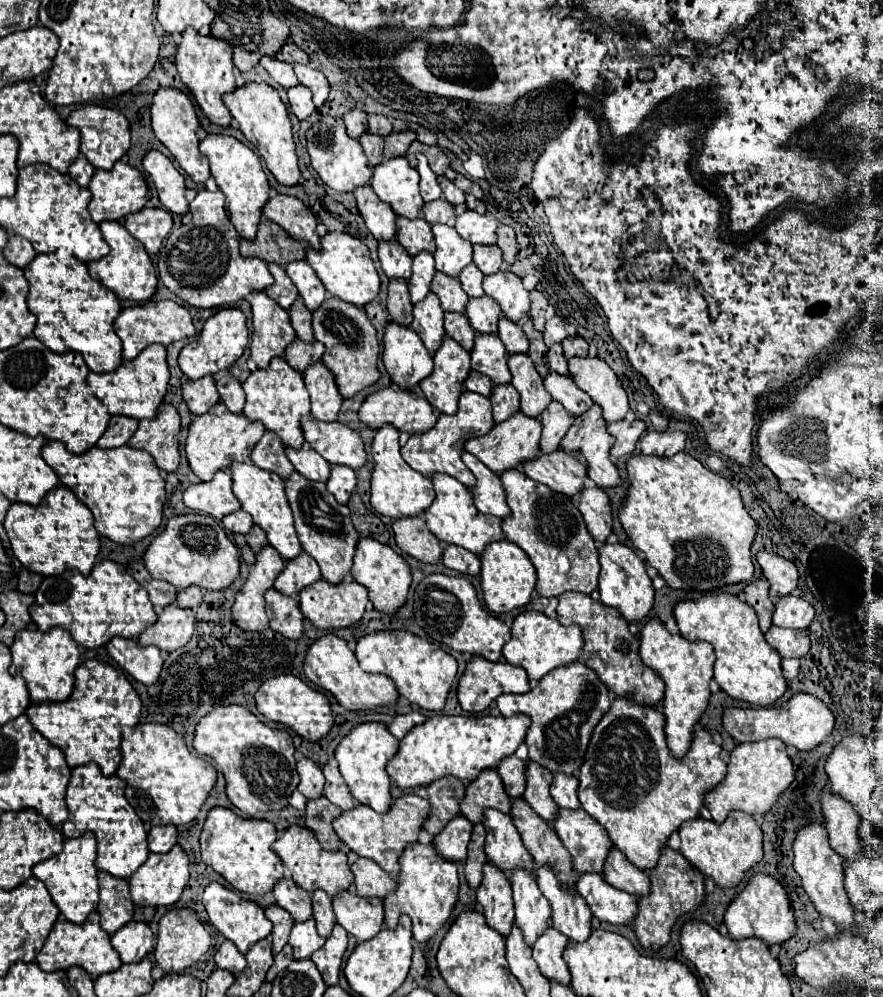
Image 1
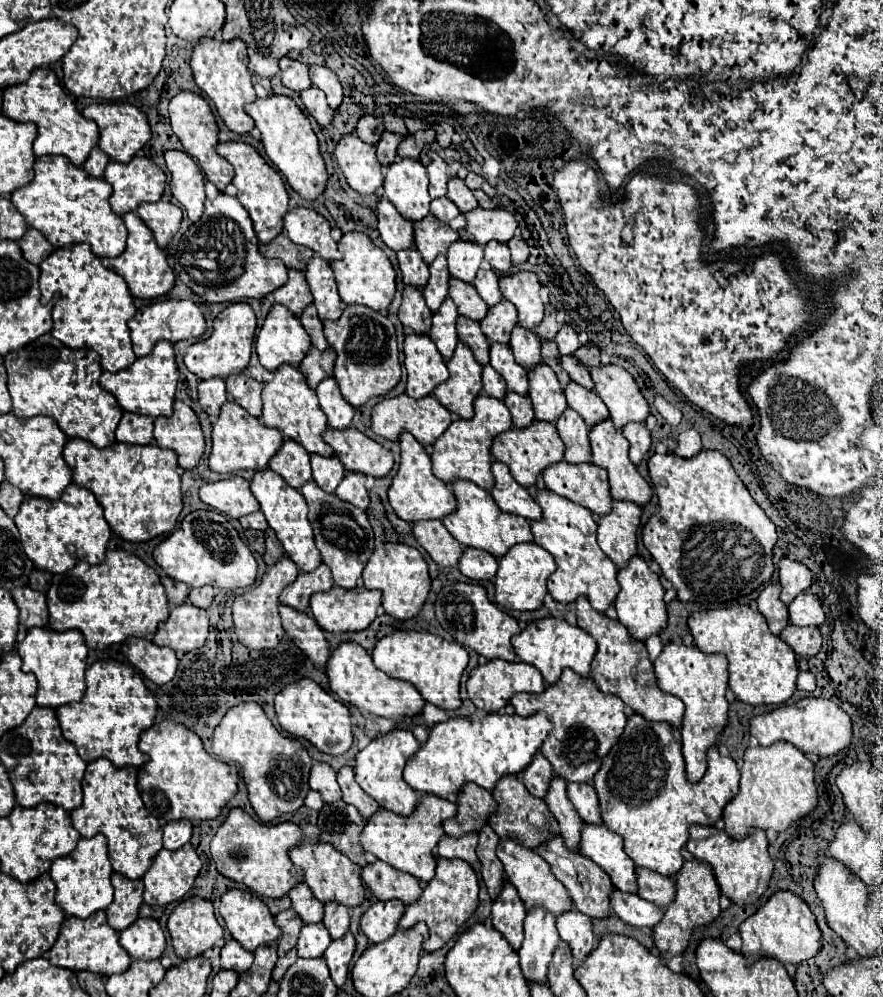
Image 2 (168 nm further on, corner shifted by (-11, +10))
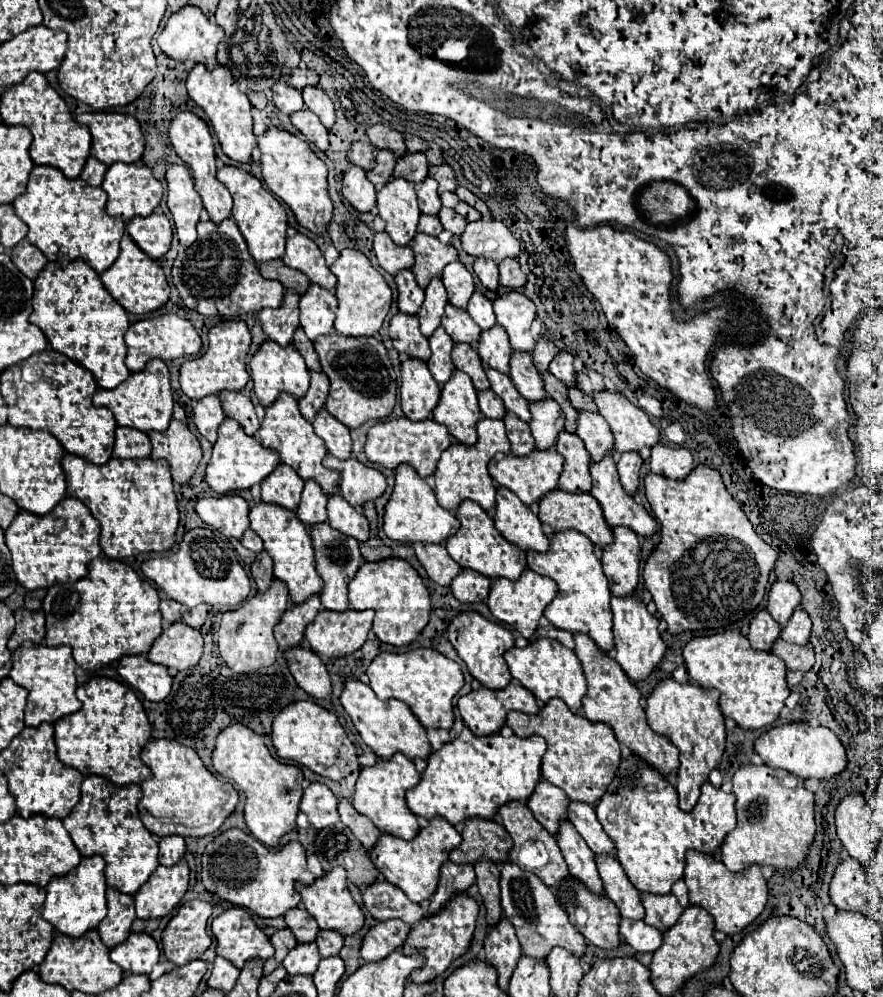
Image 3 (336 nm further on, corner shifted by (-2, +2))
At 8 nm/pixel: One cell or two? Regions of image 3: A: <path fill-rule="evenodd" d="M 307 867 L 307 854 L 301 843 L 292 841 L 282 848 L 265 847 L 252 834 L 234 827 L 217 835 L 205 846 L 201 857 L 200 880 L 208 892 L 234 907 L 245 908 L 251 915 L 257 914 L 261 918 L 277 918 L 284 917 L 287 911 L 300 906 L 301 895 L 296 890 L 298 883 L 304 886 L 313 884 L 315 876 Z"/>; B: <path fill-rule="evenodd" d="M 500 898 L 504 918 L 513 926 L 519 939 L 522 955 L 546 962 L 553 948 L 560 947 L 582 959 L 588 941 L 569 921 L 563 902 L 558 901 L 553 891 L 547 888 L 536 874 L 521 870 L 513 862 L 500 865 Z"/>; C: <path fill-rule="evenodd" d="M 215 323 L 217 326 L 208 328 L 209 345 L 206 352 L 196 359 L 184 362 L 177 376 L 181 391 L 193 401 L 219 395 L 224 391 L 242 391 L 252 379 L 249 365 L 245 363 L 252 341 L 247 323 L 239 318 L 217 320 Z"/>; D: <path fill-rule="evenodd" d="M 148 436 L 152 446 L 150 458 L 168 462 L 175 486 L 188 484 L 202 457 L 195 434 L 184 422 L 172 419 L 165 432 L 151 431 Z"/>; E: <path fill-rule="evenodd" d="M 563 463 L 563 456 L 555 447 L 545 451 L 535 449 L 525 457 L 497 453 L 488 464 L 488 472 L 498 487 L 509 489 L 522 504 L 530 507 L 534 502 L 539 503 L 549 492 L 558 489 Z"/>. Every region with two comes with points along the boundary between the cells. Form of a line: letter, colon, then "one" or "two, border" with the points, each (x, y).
A: one
B: one
C: one
D: one
E: one

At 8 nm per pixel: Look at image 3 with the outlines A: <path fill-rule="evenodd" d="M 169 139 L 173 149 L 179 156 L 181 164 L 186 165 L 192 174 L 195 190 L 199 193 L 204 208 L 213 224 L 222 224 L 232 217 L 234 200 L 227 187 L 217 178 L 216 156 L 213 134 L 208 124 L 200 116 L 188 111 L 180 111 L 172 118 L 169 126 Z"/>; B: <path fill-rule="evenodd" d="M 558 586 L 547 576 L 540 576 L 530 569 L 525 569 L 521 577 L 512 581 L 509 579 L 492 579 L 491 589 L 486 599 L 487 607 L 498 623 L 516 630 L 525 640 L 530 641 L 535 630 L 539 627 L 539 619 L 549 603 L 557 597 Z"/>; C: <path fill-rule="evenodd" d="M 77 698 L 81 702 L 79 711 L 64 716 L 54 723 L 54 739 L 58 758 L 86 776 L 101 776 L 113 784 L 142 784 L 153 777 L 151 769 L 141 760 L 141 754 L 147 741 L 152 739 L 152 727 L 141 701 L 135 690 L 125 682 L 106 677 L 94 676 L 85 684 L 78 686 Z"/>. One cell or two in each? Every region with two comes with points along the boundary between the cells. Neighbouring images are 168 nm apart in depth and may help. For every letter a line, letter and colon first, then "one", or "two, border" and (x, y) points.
A: one
B: one
C: one

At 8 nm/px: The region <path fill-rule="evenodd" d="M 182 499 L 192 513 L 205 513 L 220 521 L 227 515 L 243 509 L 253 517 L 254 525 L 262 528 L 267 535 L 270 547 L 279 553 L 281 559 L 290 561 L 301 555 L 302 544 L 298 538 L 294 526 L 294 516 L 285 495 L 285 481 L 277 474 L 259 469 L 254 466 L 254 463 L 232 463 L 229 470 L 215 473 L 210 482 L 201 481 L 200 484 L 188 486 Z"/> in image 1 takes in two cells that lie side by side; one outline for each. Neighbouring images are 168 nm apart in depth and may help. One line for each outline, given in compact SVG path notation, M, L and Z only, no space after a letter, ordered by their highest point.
M235 462L229 469L232 475L232 491L240 502L241 509L253 517L254 525L259 526L267 535L270 547L279 553L284 561L298 558L302 552L302 544L298 538L294 516L285 495L285 481L277 474L267 473L254 463Z
M229 470L214 474L210 482L192 484L185 489L183 503L192 513L205 513L222 521L222 518L241 509L232 491L232 475Z

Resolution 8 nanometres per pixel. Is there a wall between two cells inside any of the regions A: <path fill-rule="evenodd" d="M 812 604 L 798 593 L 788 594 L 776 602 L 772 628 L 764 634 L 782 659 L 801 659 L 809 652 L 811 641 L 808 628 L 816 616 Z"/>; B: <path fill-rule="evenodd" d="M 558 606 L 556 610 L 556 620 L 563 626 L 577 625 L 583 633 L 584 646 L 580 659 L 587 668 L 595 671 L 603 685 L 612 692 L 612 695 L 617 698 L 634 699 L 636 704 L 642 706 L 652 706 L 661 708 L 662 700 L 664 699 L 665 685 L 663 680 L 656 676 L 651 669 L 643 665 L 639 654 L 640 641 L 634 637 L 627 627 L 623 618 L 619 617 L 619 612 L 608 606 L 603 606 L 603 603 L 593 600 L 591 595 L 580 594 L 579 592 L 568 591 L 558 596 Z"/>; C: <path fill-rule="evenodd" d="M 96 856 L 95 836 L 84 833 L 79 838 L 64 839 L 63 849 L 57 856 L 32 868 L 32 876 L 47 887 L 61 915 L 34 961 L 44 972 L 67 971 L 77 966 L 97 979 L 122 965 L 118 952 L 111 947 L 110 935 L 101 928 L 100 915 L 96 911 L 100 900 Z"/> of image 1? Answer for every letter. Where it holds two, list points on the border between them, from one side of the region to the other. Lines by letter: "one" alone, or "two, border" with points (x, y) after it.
A: two, border (772, 625), (790, 627), (807, 631)
B: one
C: two, border (95, 911), (93, 910), (81, 923), (68, 921), (61, 916)

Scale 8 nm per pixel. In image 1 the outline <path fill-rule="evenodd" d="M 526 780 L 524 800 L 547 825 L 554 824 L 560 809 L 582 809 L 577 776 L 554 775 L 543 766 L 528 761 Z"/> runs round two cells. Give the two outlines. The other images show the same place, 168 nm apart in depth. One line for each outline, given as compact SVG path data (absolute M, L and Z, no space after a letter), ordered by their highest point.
M528 761L526 780L526 789L523 794L525 802L539 818L542 818L542 821L547 822L547 825L554 824L560 810L550 794L554 774L550 770L543 769L543 766Z
M555 774L550 787L550 794L560 809L582 809L578 798L579 781L577 776Z

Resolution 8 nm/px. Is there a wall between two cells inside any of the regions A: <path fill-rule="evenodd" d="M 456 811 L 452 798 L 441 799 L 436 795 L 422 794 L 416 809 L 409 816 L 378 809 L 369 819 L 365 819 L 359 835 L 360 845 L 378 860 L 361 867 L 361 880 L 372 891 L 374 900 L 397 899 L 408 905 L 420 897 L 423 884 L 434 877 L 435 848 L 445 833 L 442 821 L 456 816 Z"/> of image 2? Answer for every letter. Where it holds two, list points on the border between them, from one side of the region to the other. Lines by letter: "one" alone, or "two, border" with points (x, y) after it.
A: two, border (378, 859), (387, 862), (400, 871), (413, 875), (422, 884)

